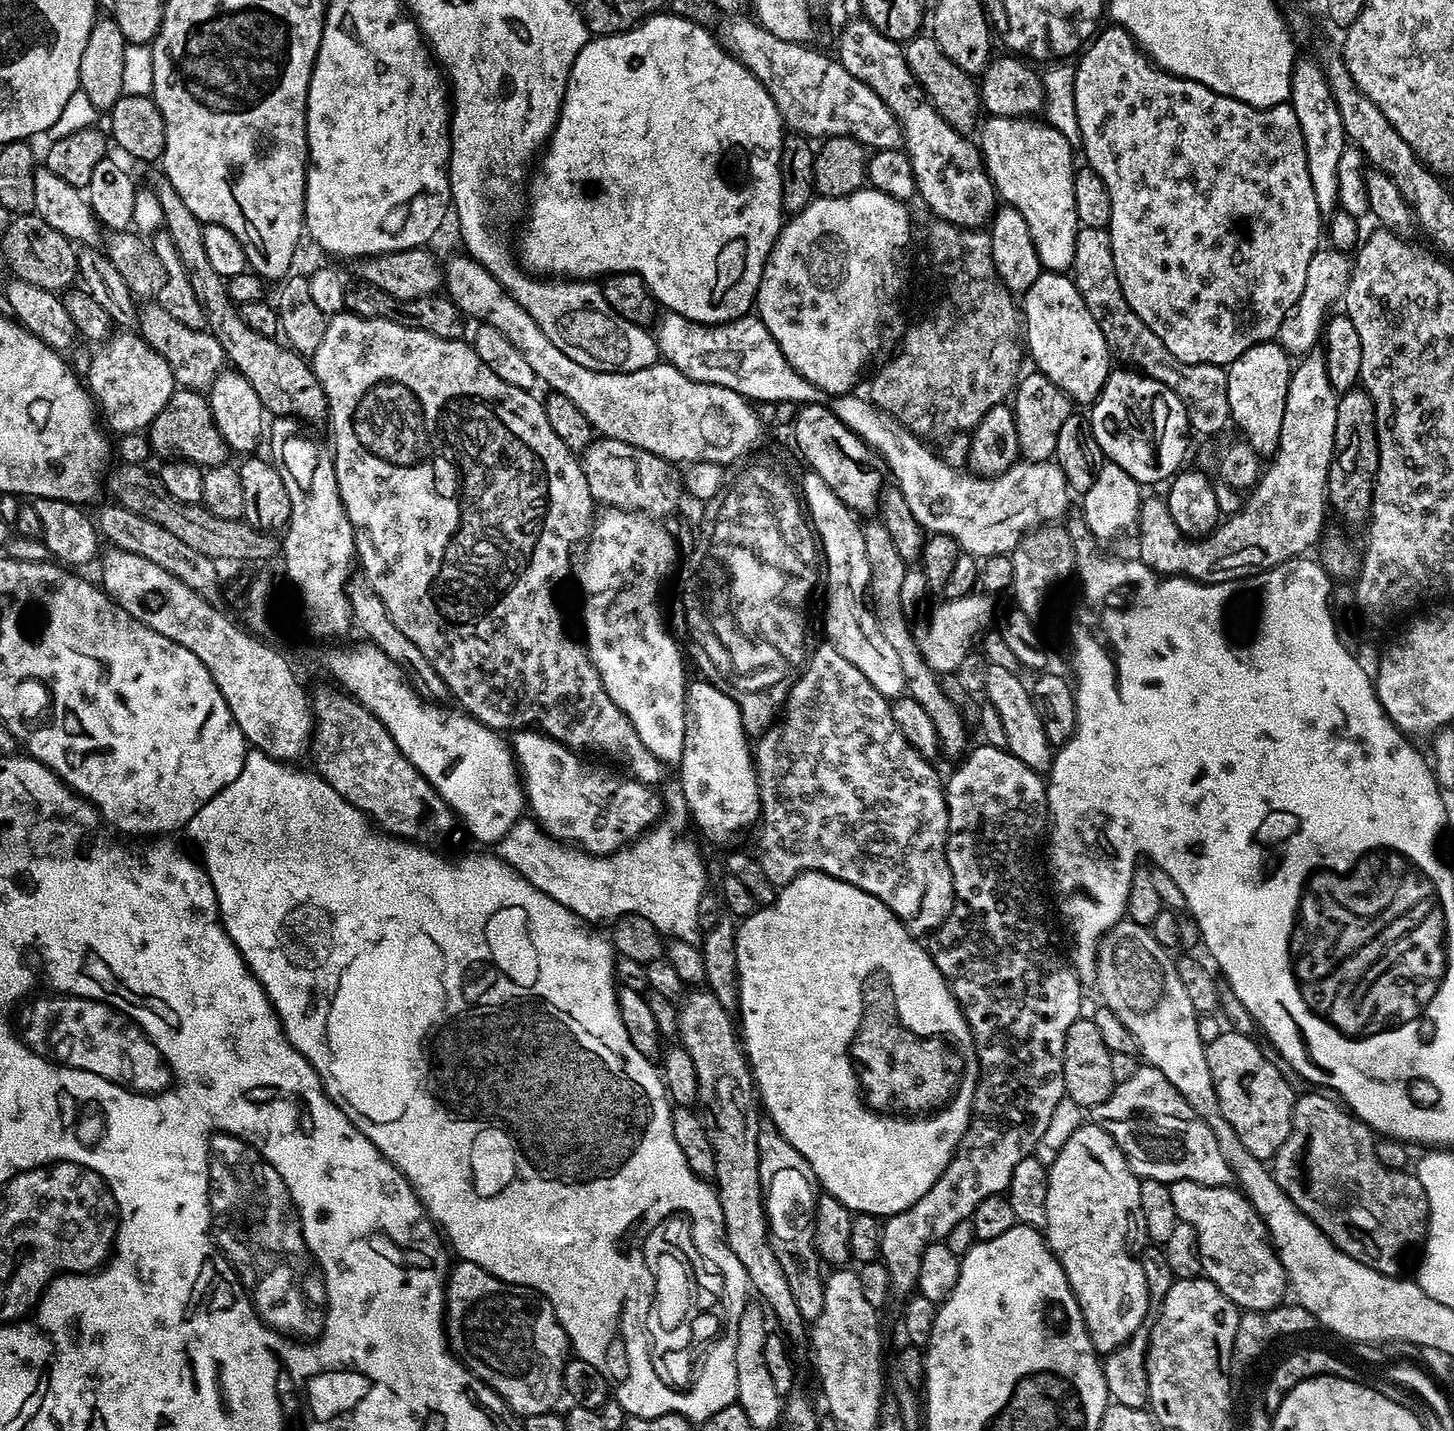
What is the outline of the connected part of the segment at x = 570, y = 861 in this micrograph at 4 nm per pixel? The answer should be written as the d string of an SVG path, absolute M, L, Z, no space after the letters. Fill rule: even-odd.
M674 782L665 792L662 800L666 807L662 818L657 820L639 840L633 840L627 848L613 852L611 856L594 856L565 846L553 840L531 817L517 820L496 846L497 855L510 865L520 876L526 878L540 892L546 892L552 899L566 906L575 916L585 922L608 920L615 922L621 916L641 916L651 922L665 937L699 945L702 931L698 924L698 902L706 892L704 886L704 860L694 837L688 833L690 815L686 798L679 783Z

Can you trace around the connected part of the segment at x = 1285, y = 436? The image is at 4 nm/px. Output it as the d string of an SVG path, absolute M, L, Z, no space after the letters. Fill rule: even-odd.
M1320 350L1307 352L1306 355L1299 357L1298 363L1293 367L1292 377L1290 378L1290 386L1286 390L1286 410L1282 418L1282 434L1278 438L1278 446L1276 453L1270 458L1272 464L1263 469L1259 475L1259 480L1251 489L1252 497L1245 499L1238 513L1229 515L1227 518L1221 519L1216 529L1208 536L1193 538L1182 534L1182 530L1178 530L1178 526L1174 526L1174 518L1170 518L1170 510L1167 503L1163 499L1160 500L1156 496L1145 495L1140 502L1140 519L1138 521L1138 529L1140 528L1140 552L1138 559L1142 561L1148 568L1153 568L1155 572L1161 576L1185 576L1188 580L1198 580L1201 584L1221 584L1222 582L1231 582L1231 580L1242 580L1246 576L1251 576L1258 572L1266 572L1269 568L1273 568L1276 564L1282 564L1285 560L1295 560L1303 557L1307 548L1315 549L1321 543L1322 535L1320 531L1324 528L1324 508L1329 507L1328 502L1328 468L1332 464L1332 451L1334 450L1334 422L1338 419L1338 402L1340 396L1334 390L1334 386L1330 386L1330 378L1326 378L1326 362L1324 361L1324 353Z

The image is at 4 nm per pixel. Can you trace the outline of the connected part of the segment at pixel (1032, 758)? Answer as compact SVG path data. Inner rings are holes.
M989 663L983 695L987 703L992 704L1002 718L1002 727L1006 730L1005 748L1008 752L1014 754L1014 758L1019 758L1021 762L1026 762L1030 770L1044 774L1052 767L1054 744L1046 736L1029 685L1027 683L1024 685L1018 676L1015 671Z

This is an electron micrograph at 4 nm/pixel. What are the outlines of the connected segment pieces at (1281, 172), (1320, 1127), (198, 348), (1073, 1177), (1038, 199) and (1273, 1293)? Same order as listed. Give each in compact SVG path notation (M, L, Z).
M1101 27L1075 61L1074 110L1078 114L1078 144L1084 147L1087 167L1093 168L1098 178L1106 182L1106 190L1110 194L1107 229L1122 294L1126 302L1130 302L1134 314L1138 314L1138 318L1142 318L1142 322L1146 322L1146 326L1162 338L1162 346L1166 346L1174 358L1187 364L1233 364L1243 352L1250 350L1250 346L1267 344L1275 337L1282 326L1282 318L1286 318L1298 302L1302 286L1306 286L1306 266L1310 266L1310 258L1314 258L1322 244L1322 217L1318 202L1314 202L1310 170L1306 170L1306 146L1302 142L1298 114L1294 114L1288 102L1275 104L1273 108L1255 108L1229 96L1219 96L1214 90L1193 80L1163 72L1144 55L1140 45L1125 28L1111 27Z
M1316 1090L1308 1091L1312 1092L1306 1093L1305 1096L1303 1094L1297 1095L1296 1105L1292 1108L1292 1129L1286 1138L1286 1142L1282 1142L1282 1146L1276 1151L1275 1157L1270 1164L1272 1177L1278 1182L1278 1186L1282 1186L1282 1190L1294 1202L1294 1206L1298 1206L1298 1210L1302 1210L1302 1214L1309 1216L1324 1231L1326 1238L1330 1238L1330 1242L1334 1242L1334 1246L1338 1246L1338 1250L1342 1250L1350 1258L1354 1258L1358 1262L1362 1262L1382 1274L1400 1276L1402 1272L1400 1267L1404 1264L1404 1255L1415 1244L1417 1247L1423 1241L1424 1237L1428 1235L1426 1191L1423 1190L1419 1178L1411 1171L1399 1168L1387 1168L1386 1166L1382 1166L1382 1162L1378 1162L1378 1154L1376 1153L1377 1137L1374 1135L1372 1129L1360 1121L1357 1116L1353 1116L1347 1107L1341 1106L1331 1095L1321 1094Z
M148 302L139 309L138 334L155 352L162 354L180 388L207 390L212 387L214 378L225 371L226 357L218 338L204 328L182 326L182 322L162 310L160 304Z
M1085 1122L1081 1124L1078 1130L1074 1130L1074 1134L1070 1134L1070 1138L1066 1141L1066 1146L1062 1146L1062 1150L1054 1158L1054 1162L1048 1168L1048 1185L1046 1186L1046 1222L1042 1229L1043 1235L1048 1242L1048 1249L1056 1255L1056 1260L1062 1266L1062 1270L1068 1279L1070 1290L1074 1294L1074 1298L1080 1307L1080 1313L1084 1319L1086 1330L1090 1334L1090 1342L1094 1346L1097 1354L1107 1354L1113 1352L1116 1348L1121 1348L1124 1343L1132 1337L1134 1330L1138 1330L1138 1326L1142 1326L1142 1322L1149 1319L1150 1305L1148 1302L1148 1291L1146 1290L1146 1274L1142 1274L1142 1266L1139 1259L1128 1249L1128 1227L1132 1224L1132 1216L1134 1217L1140 1211L1140 1203L1138 1202L1138 1190L1140 1189L1141 1177L1132 1171L1132 1167L1128 1165L1128 1160L1122 1154L1122 1150L1114 1142L1114 1138L1106 1130L1100 1128L1099 1123Z
M989 115L987 119L978 128L978 147L984 158L988 177L996 187L997 197L1007 207L1018 210L1022 218L1026 218L1026 226L1030 226L1030 238L1034 238L1034 250L1038 250L1041 269L1046 272L1067 273L1074 262L1076 236L1081 230L1078 214L1074 210L1076 168L1072 164L1073 141L1064 137L1051 124L1036 118Z
M1179 1180L1170 1186L1170 1199L1174 1202L1174 1210L1178 1210L1180 1222L1194 1226L1198 1234L1203 1275L1214 1286L1218 1286L1218 1290L1222 1290L1222 1294L1226 1294L1230 1302L1234 1302L1244 1312L1265 1312L1285 1303L1284 1291L1287 1293L1290 1288L1288 1275L1284 1273L1282 1262L1276 1256L1276 1250L1268 1238L1268 1228L1243 1192L1232 1186L1206 1186L1189 1180Z

